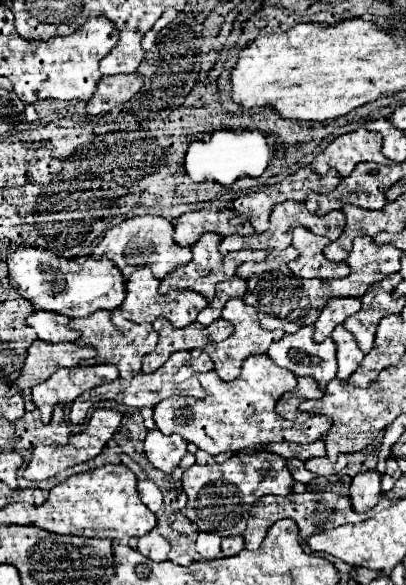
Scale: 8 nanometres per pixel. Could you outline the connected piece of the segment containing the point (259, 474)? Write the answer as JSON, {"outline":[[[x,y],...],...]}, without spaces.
{"outline":[[[268,451],[238,453],[220,465],[192,465],[182,475],[182,491],[188,495],[186,517],[198,525],[200,531],[212,531],[222,537],[242,535],[250,507],[258,497],[274,493],[292,493],[294,479],[280,455]]]}

